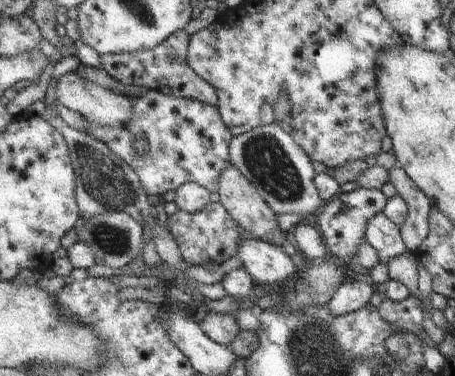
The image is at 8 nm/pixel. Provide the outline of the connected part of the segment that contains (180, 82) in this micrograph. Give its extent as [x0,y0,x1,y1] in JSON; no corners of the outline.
[100,30,219,107]

